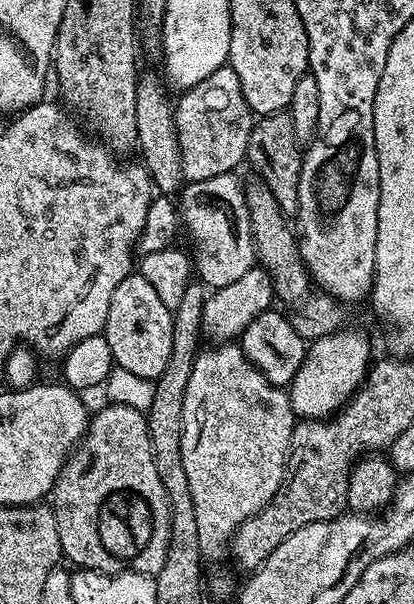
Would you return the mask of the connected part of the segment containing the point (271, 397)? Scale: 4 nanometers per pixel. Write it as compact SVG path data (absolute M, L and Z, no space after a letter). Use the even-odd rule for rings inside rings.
M216 344L211 347L213 350L207 350L207 348L201 349L196 355L196 363L194 368L190 372L190 384L186 384L186 404L184 405L184 427L182 428L182 468L186 468L186 480L190 480L190 497L194 500L194 517L198 519L198 548L200 549L201 559L208 560L213 558L214 561L220 562L224 557L229 557L230 547L233 542L233 538L239 526L246 521L248 518L252 518L258 513L267 503L274 497L275 493L278 492L281 485L284 483L286 477L286 471L288 470L288 459L292 452L292 430L297 424L298 416L292 410L292 400L287 389L270 384L270 380L266 380L266 376L262 376L262 372L258 372L258 368L250 361L244 350L239 344Z

